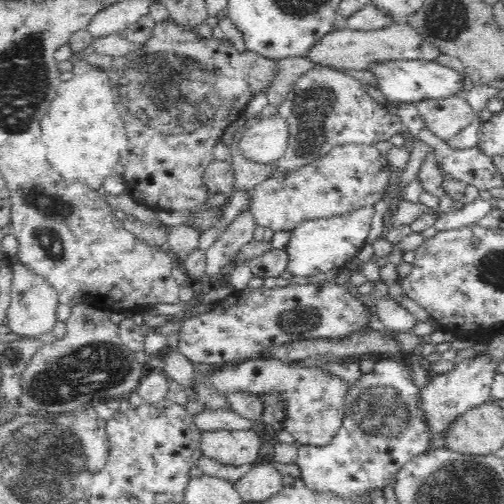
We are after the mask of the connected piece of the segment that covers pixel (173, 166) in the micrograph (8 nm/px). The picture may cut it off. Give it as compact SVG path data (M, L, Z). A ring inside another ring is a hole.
M170 20L156 23L152 37L144 45L133 46L127 56L114 58L107 74L128 137L128 144L121 150L119 161L125 169L123 179L126 192L152 209L193 210L195 214L191 225L202 230L214 225L222 212L219 212L219 207L206 208L204 202L208 196L202 174L214 161L213 148L226 128L244 114L256 91L267 90L272 79L272 68L272 59L266 59L256 52L238 52L238 48L225 40L204 40L180 29Z

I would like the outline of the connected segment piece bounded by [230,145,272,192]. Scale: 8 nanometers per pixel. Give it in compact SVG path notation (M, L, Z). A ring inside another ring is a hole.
M235 145L231 152L232 158L230 162L234 168L233 192L247 192L257 184L260 184L260 182L271 178L272 163L270 165L262 165L250 162L244 159L244 156L240 156Z

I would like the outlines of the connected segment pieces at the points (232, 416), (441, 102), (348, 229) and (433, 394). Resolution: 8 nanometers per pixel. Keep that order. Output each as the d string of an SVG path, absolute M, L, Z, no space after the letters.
M206 407L192 415L193 423L201 431L220 429L250 429L252 422L242 418L234 410L210 410Z
M465 98L426 99L414 103L426 126L443 141L452 138L474 120L474 112Z
M362 205L345 213L329 217L316 217L303 220L290 231L290 240L285 246L287 261L285 270L293 276L316 276L340 268L350 262L366 244L372 218L376 214L376 205Z
M488 354L477 355L474 359L457 360L455 367L445 373L430 373L426 384L419 389L417 394L417 410L421 420L427 426L427 448L439 449L445 446L444 438L448 438L452 424L456 422L458 416L466 414L471 408L482 404L489 399L490 383L492 375L496 373L496 362Z

